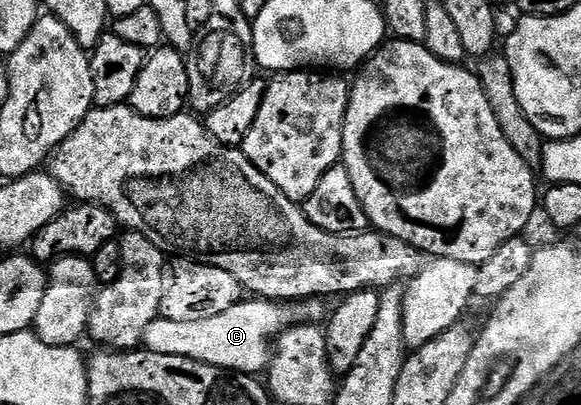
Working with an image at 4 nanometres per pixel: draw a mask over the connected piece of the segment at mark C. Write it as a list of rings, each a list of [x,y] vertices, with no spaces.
[[[250,297],[217,317],[208,317],[208,321],[168,321],[159,317],[144,329],[142,343],[152,353],[188,357],[225,371],[257,376],[258,371],[265,372],[270,366],[272,341],[295,322],[294,313],[288,307],[291,306],[282,301]]]

